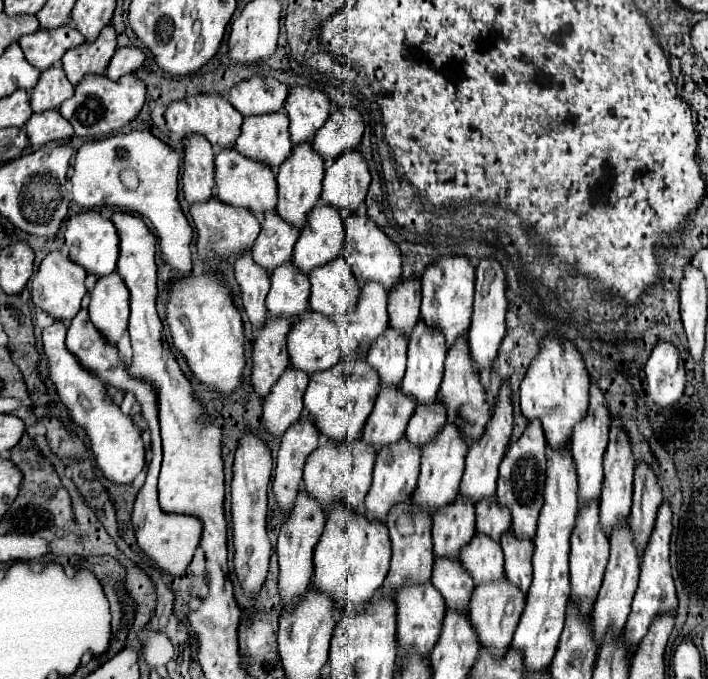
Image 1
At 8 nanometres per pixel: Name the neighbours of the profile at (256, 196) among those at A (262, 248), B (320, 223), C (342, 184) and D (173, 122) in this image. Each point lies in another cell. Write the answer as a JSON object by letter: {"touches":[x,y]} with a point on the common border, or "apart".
{"A":{"touches":[267,212]},"B":"apart","C":"apart","D":{"touches":[224,148]}}

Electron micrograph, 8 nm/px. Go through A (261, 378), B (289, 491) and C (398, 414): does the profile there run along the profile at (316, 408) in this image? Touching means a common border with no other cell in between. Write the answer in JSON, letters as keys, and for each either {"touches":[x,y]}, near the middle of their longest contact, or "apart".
{"A":"apart","B":{"touches":[314,425]},"C":{"touches":[370,412]}}

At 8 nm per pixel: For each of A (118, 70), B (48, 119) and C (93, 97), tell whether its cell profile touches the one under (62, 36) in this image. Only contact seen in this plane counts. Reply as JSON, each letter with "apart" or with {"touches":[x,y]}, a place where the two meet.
{"A":"apart","B":"apart","C":"apart"}

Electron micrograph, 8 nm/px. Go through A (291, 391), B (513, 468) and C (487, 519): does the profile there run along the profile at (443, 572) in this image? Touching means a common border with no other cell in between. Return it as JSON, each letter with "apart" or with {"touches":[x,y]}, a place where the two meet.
{"A":"apart","B":"apart","C":"apart"}

